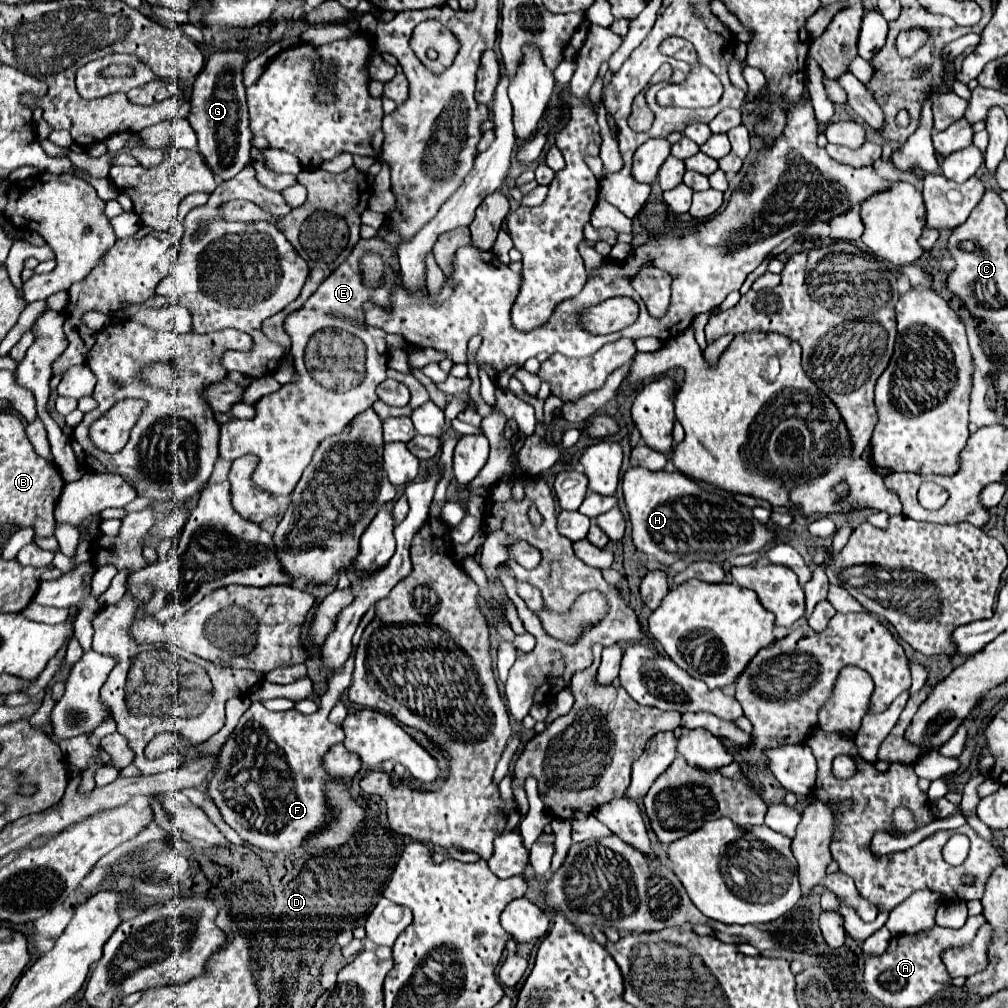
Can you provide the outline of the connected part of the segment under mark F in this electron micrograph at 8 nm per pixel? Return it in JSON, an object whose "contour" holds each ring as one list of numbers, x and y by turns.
{"contour":[[350,659,346,671,332,679,330,691,322,697,320,709,312,715,302,715,296,709,272,713,262,703,254,701,240,717,220,753,220,763,212,775,208,793,224,821,246,843,266,851,290,853,298,849,308,835,326,825,324,781,332,777,320,767,320,755,344,739,342,727,330,723,328,713,336,703,336,697,348,689,352,669,354,663]]}

